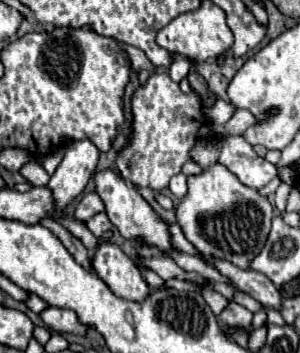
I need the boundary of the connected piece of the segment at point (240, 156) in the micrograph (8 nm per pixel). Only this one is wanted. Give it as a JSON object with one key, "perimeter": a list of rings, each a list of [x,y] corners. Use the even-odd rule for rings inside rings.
{"perimeter":[[[230,136],[222,144],[224,148],[218,162],[228,166],[242,184],[258,190],[276,178],[278,168],[266,158],[258,156],[242,136]]]}

